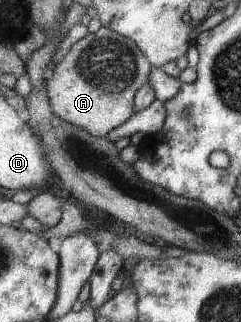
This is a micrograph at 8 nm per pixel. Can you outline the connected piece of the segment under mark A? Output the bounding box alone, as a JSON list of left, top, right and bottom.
[46,25,151,138]

